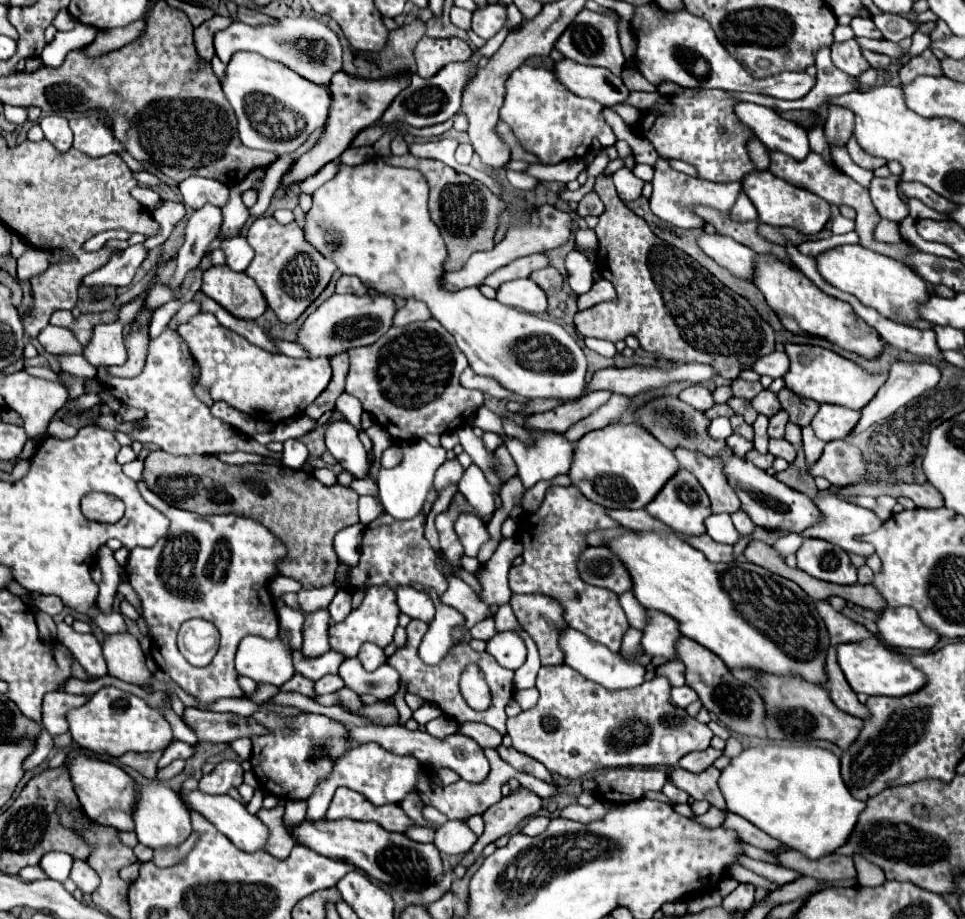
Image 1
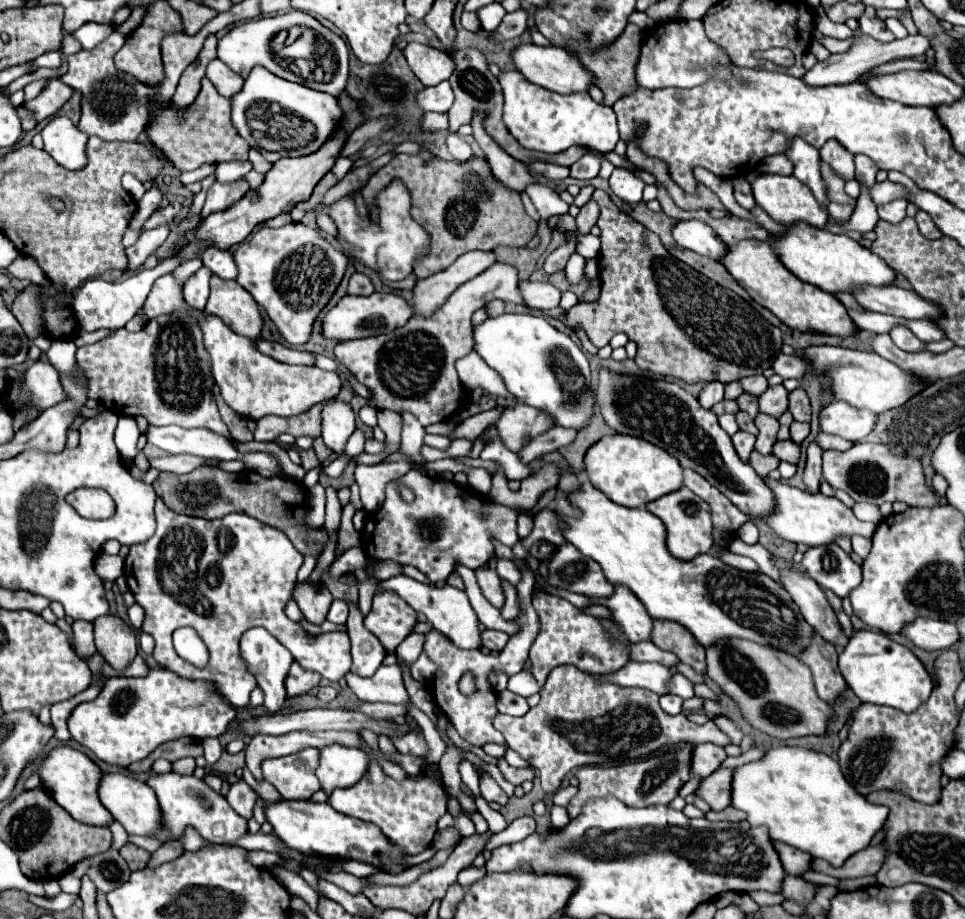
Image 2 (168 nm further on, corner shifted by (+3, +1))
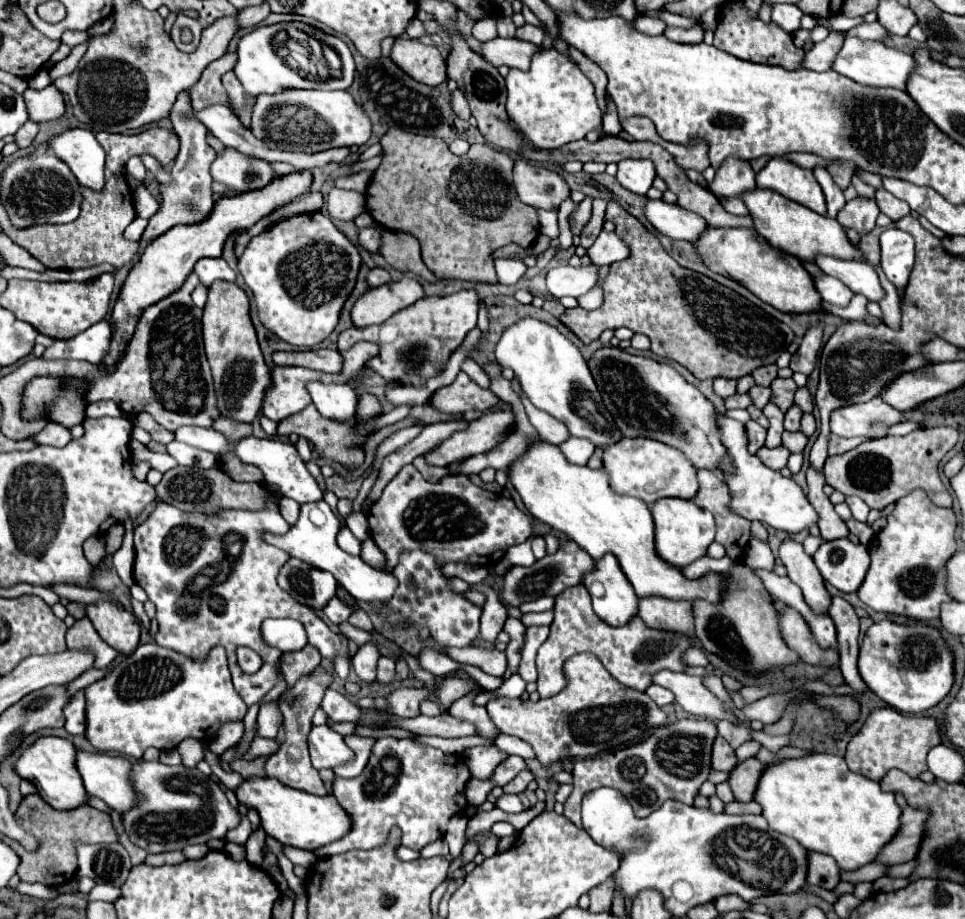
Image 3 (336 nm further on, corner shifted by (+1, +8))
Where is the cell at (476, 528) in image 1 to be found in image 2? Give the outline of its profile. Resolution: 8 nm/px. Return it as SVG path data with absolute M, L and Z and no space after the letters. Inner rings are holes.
M409 472L401 478L395 478L387 484L385 488L385 502L377 512L369 512L367 520L365 520L365 528L363 528L363 546L367 556L375 558L375 560L395 560L399 564L411 564L417 570L421 570L423 574L427 574L431 578L433 584L445 582L447 576L455 570L457 564L461 566L469 566L471 570L481 568L483 564L487 564L487 560L493 556L495 546L493 540L505 544L505 546L513 547L513 544L519 540L517 536L517 510L491 502L487 498L483 498L479 492L471 490L469 486L459 486L451 480L441 480L441 478L429 478L429 476L421 476L419 472ZM403 482L405 486L409 486L413 490L413 494L417 496L411 504L403 502L399 496L399 484Z

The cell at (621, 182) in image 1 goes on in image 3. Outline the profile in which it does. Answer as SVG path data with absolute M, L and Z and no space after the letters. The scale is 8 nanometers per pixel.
M625 159L617 163L617 181L639 195L645 195L655 179L655 167L647 159Z

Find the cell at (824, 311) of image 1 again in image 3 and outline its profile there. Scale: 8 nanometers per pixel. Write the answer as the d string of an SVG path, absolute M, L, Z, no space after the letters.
M707 227L695 247L711 271L735 279L775 309L783 313L823 311L823 299L815 293L815 285L811 285L811 275L803 269L801 261L773 249L767 239L763 239L755 229Z

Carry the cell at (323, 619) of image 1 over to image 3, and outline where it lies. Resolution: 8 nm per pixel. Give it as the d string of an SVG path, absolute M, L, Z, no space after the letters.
M291 557L281 573L279 573L279 585L299 603L313 607L313 609L323 609L331 597L335 597L337 581L331 573L315 569L295 557Z

